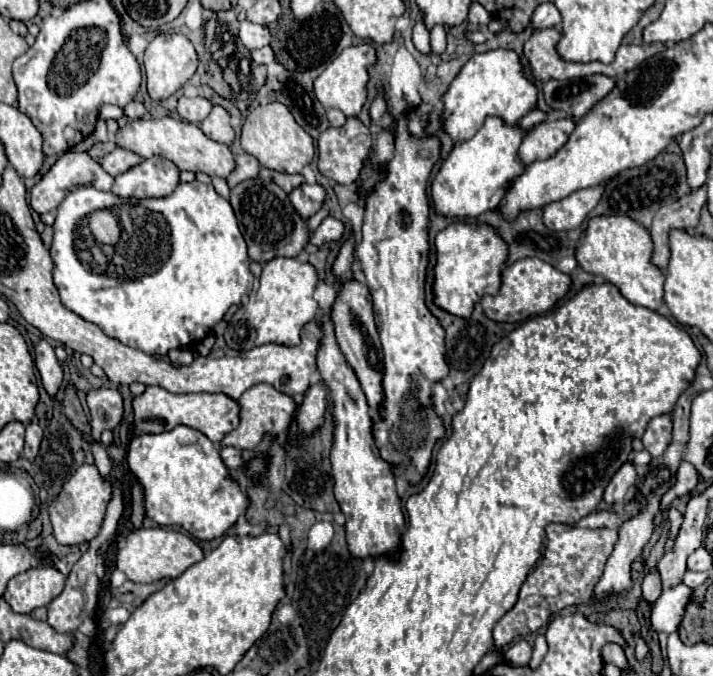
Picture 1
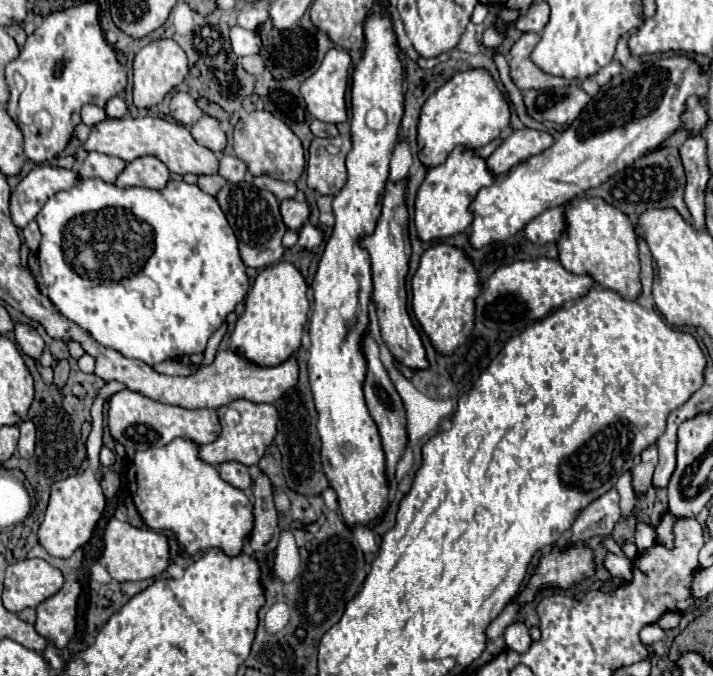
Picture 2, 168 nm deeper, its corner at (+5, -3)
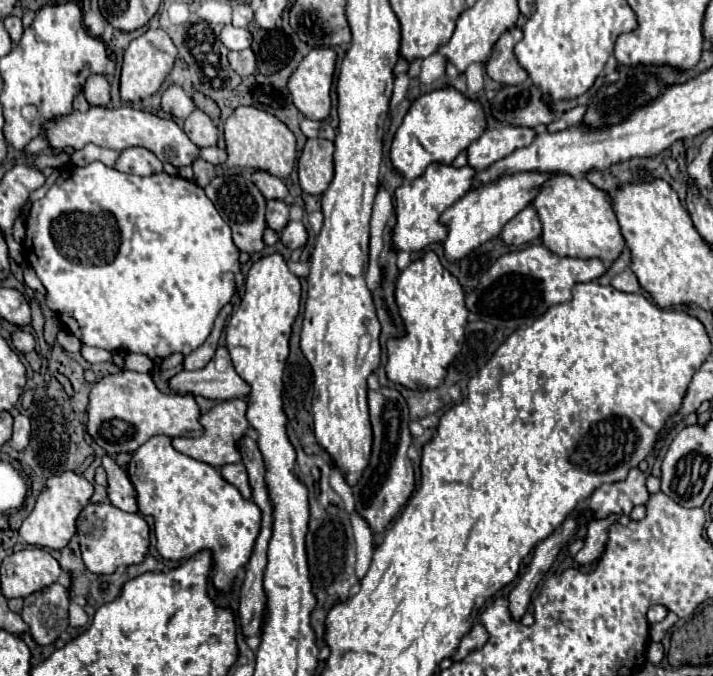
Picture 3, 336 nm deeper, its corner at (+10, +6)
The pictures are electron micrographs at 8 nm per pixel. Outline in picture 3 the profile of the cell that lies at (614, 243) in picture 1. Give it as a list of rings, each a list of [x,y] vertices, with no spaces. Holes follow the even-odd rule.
[[[557,173],[549,177],[539,187],[539,193],[533,199],[533,207],[543,225],[543,245],[561,257],[597,257],[611,263],[625,249],[625,239],[619,231],[609,195],[593,187],[585,177],[571,177],[567,173]]]

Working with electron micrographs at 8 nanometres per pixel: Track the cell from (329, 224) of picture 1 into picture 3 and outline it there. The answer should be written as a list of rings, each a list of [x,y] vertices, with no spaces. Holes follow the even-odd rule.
[[[289,221],[287,227],[281,231],[279,239],[281,239],[281,243],[285,247],[299,249],[299,247],[303,247],[307,243],[307,231],[305,231],[301,221]]]

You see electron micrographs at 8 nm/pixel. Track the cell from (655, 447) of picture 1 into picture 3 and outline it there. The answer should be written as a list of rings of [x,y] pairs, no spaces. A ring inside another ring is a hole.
[[[637,467],[629,471],[627,479],[621,483],[601,485],[589,499],[587,509],[593,519],[605,519],[609,515],[629,515],[635,505],[645,505],[649,493],[645,489],[645,473]]]

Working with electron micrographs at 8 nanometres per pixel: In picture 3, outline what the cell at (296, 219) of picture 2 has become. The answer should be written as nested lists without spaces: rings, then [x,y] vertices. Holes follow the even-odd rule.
[[[267,201],[265,221],[269,229],[281,233],[285,229],[285,223],[289,223],[289,207],[283,201]]]

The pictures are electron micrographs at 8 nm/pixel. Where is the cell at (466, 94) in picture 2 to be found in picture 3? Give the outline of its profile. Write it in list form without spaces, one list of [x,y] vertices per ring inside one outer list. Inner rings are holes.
[[[453,87],[439,89],[421,95],[407,111],[401,127],[397,129],[391,145],[391,165],[407,181],[413,181],[425,173],[433,163],[451,165],[453,159],[467,149],[485,127],[485,113],[481,105],[473,99],[463,97]]]

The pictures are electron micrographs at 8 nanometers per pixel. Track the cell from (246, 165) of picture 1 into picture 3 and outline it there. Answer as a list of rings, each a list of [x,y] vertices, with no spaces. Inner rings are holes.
[[[207,147],[207,149],[201,149],[199,157],[213,163],[213,165],[219,165],[219,163],[225,163],[227,153],[223,149],[219,149],[219,147]]]

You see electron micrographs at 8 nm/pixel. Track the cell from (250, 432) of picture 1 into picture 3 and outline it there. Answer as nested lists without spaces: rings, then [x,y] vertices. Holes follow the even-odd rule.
[[[231,399],[231,401],[221,401],[213,409],[209,409],[205,415],[201,415],[201,425],[203,425],[203,437],[197,439],[183,439],[183,437],[173,437],[171,445],[179,451],[185,453],[197,461],[203,461],[213,467],[225,467],[229,463],[239,463],[241,453],[237,449],[237,441],[247,435],[249,423],[245,419],[245,409],[247,401],[245,399]]]

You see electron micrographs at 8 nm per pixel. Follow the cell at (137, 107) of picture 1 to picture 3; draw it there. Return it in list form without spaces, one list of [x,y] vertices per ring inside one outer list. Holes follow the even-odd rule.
[[[89,75],[83,87],[89,105],[109,105],[109,83],[103,75]]]

